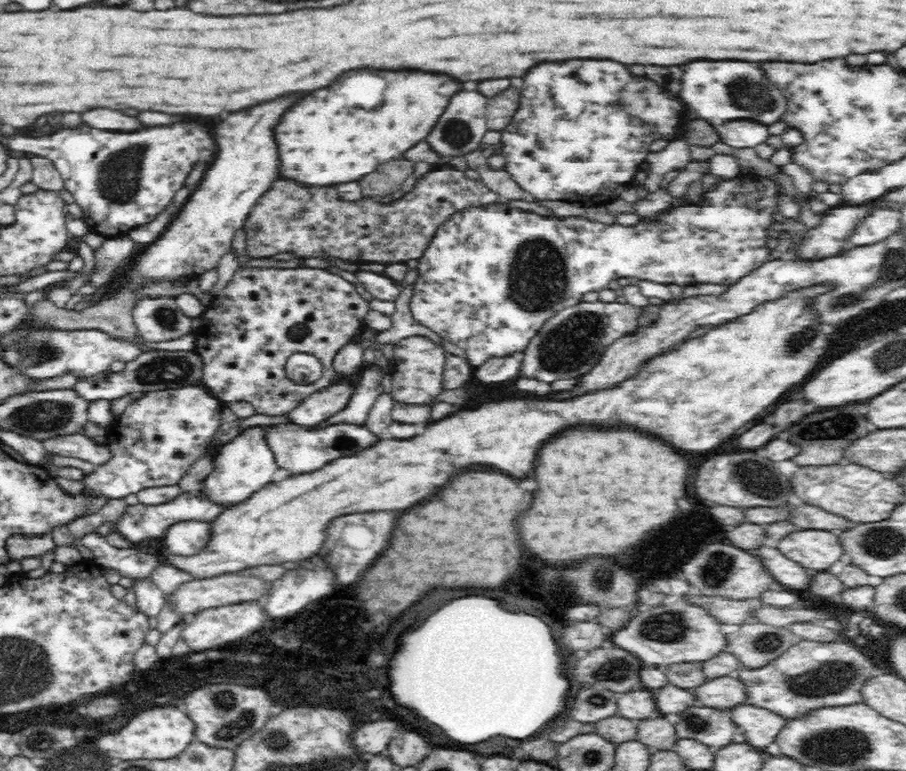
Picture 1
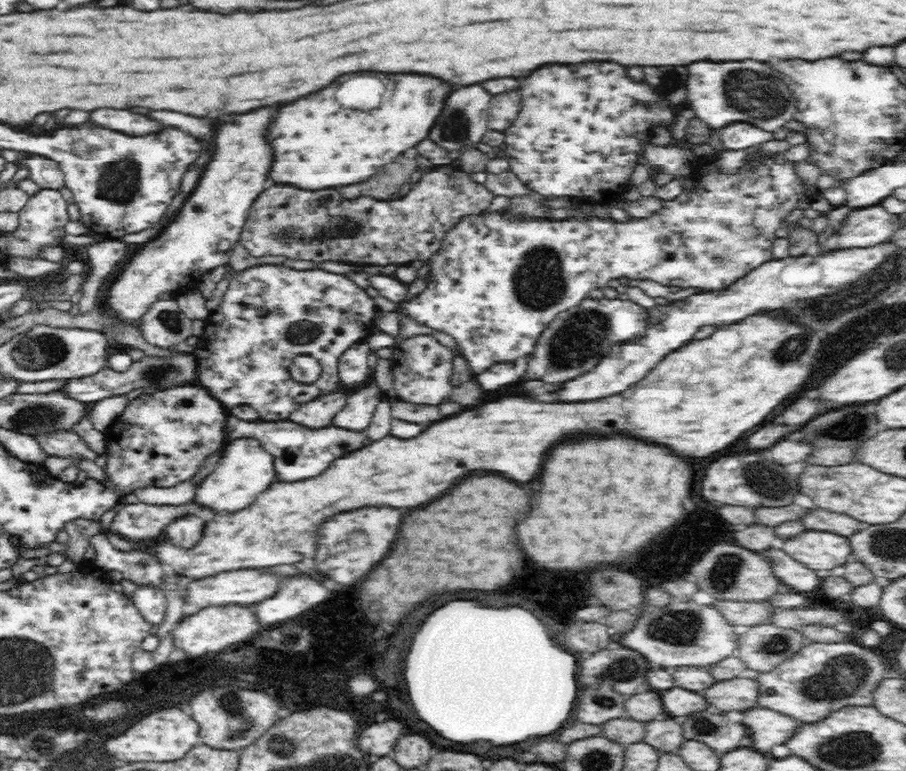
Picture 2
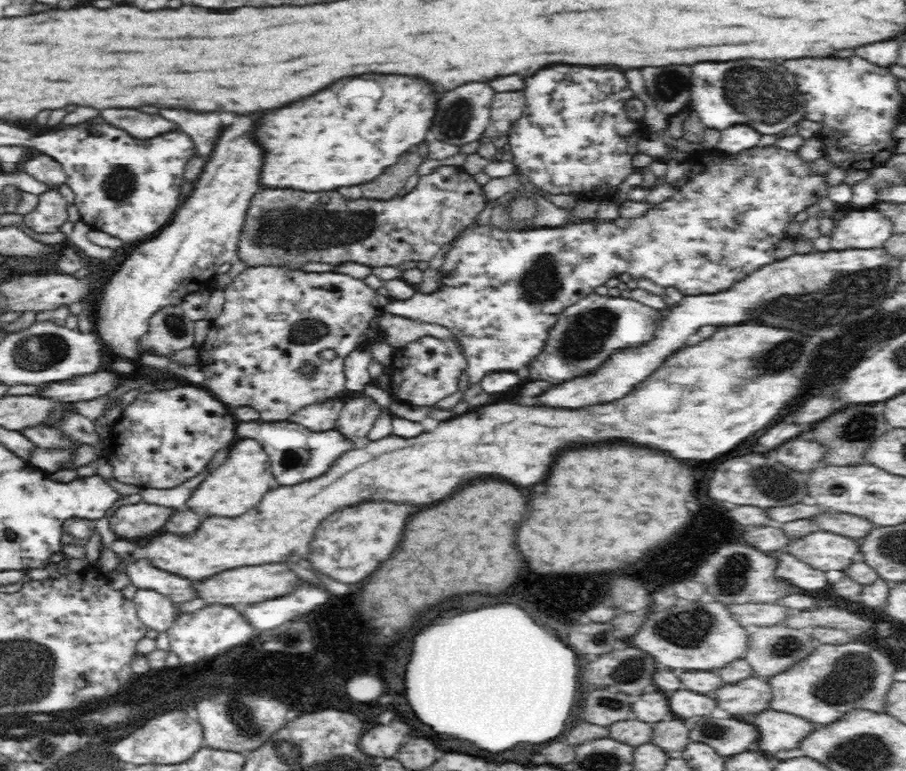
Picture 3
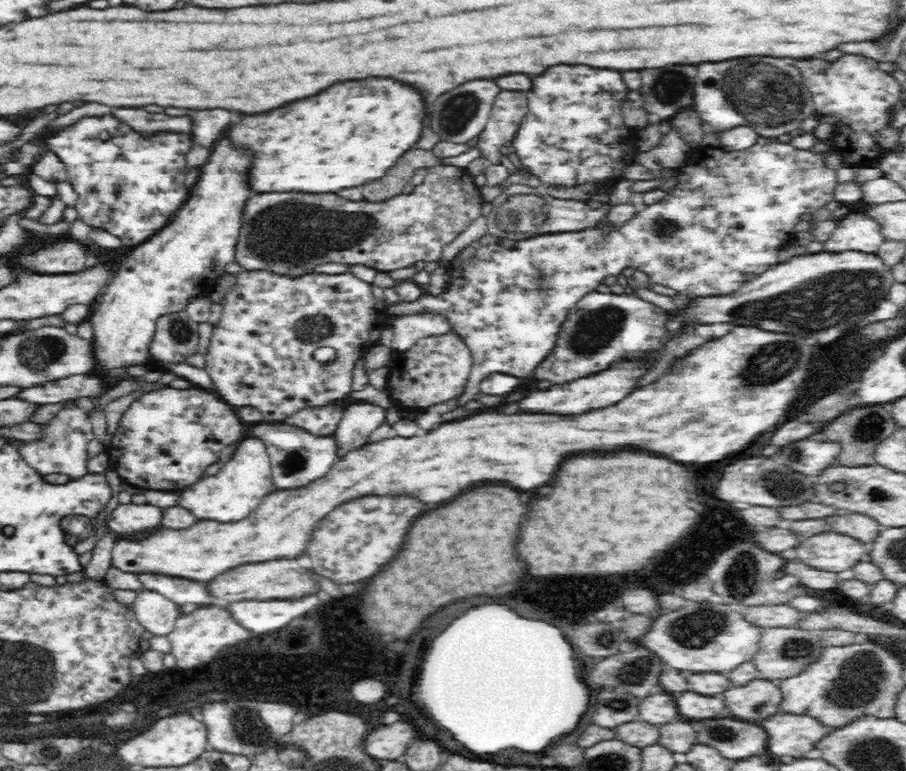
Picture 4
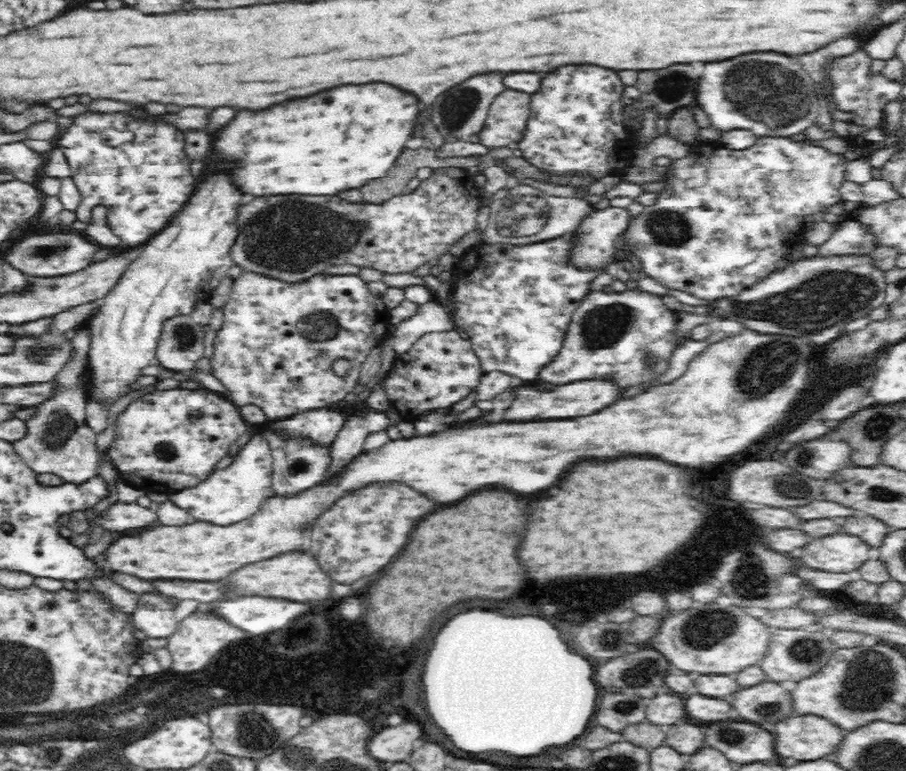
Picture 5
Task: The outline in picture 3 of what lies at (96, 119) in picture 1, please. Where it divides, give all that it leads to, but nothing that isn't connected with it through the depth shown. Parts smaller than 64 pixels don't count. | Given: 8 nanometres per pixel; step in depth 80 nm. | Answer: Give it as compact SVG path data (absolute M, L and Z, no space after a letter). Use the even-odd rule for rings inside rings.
M106 108L102 110L102 116L108 118L108 122L112 122L114 126L136 134L136 138L156 138L160 134L180 130L176 122L168 122L160 114L144 114L132 108Z

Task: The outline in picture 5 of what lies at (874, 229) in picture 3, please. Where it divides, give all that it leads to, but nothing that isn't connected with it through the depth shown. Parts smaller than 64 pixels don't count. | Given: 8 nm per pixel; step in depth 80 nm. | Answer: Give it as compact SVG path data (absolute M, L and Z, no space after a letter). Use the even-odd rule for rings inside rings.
M847 217L836 225L831 237L818 246L817 256L821 258L849 255L864 257L874 250L876 247L874 242L867 228L857 224L854 218Z

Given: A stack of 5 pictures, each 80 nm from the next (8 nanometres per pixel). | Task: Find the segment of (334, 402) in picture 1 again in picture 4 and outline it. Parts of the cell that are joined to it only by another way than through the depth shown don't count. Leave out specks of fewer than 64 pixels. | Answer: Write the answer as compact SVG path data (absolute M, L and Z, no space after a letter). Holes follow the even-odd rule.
M338 405L311 407L299 410L285 418L282 423L305 430L318 438L332 437L343 417L343 409Z

